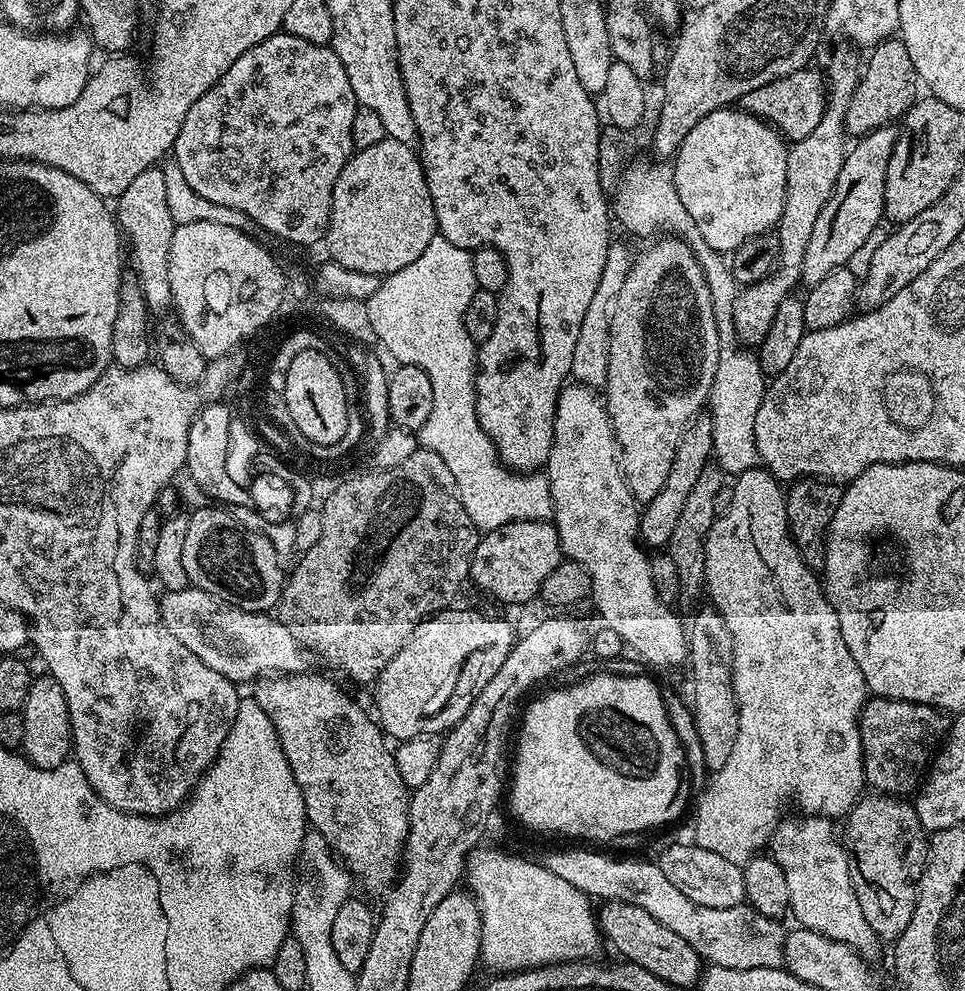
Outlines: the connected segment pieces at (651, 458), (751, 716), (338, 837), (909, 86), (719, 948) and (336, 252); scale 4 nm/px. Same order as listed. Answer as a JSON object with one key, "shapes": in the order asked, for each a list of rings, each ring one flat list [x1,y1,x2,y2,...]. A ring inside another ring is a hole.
{"shapes":[[[660,238,652,243,656,242,633,259,630,274,626,282,622,282,622,294,618,294,618,306,610,318,606,407,616,435,620,469,624,471,632,495,640,502,652,500,654,494,662,490,685,428,703,409,700,407,709,403,720,349,710,286,698,258,682,239]],[[757,466,746,470,731,481,734,498,730,502,730,510,717,516,712,523,710,534,704,547,704,582,706,596,709,596,711,607,716,609,723,620,726,630,730,630,732,639,732,685,738,702,738,742,734,742,734,750,730,758,726,758,726,766,711,777,708,789,700,796,700,805,696,808,696,836,694,843,699,848,710,850,721,858,727,858,741,866,752,860,757,854,763,853,769,847,776,828,785,815,784,807,793,800,799,811,806,816,827,816,829,818,847,817,860,799,866,788,864,779,864,755,860,741,860,712,864,709,870,693,862,678,862,670,858,670,858,662,854,662,854,654,846,650,846,638,842,638,842,630,838,626,838,614,834,606,830,606,828,595,824,593,821,577,813,568,806,566,800,553,800,547,792,538,788,529,788,502,781,481,777,480,767,467]],[[307,671,295,674,272,674,267,678,261,678,255,681,254,688,256,688,256,692,254,692,254,698,258,702,258,706,262,706,262,710,266,710,266,718,270,718,270,722,274,722,274,730,278,734,278,738,282,742,282,750,286,754,286,762,290,762,294,782,298,782,298,790,302,790,304,814,311,831,322,834,322,838,326,838,326,842,332,847,333,853,338,857,340,863,352,873,358,881,359,887,361,884,364,888,387,889,397,879,402,867,402,849,404,840,408,837,410,789,406,786,406,782,402,782,402,774,398,774,396,757,379,723,369,713,368,717,334,681,326,680,322,676,312,675,311,671]],[[884,40,875,45,871,52,872,57,869,60,867,57,866,67,860,73,860,81,854,90,844,119,845,129,851,135,853,132,853,137,856,138,879,128,895,125,918,99,914,62,910,60,910,53,906,50,903,40]],[[588,846,576,847,580,848,560,848,557,852,550,853,548,857,543,857,544,867,548,868,550,874,558,874,558,878,570,882,572,886,597,901,617,900,618,902,630,902,634,906,642,906,642,910,646,910,646,914,650,914,650,918,658,918,658,922,662,922,662,926,667,926,670,930,674,930,674,934,678,934,678,938,686,938,686,942,690,942,690,946,694,946,694,950,700,955,701,961,708,964,730,966,738,970,750,970,758,966,778,968,783,965,786,932,785,929,780,929,782,926,780,920,771,920,766,918,766,914,758,914,758,910,748,907,747,903,729,908,698,906,698,902,686,898,686,894,682,894,682,890,675,888,670,882,670,878,666,878,666,874,662,874,659,863,652,861,651,864,648,860,619,860,618,857,607,856,604,852,591,852,588,849,591,847]],[[385,138,382,142,374,142,374,146,353,151,342,174,338,174,338,182,334,182,328,233,323,239,332,255,329,256,331,263,346,266,346,270,383,278,402,270,402,266,410,266,410,262,430,246,437,234,436,215,424,177,424,166,413,145]]]}

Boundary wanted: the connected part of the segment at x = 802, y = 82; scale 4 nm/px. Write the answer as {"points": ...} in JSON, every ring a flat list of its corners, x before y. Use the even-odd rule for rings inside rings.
{"points":[[809,66,802,70,794,70,794,74,786,74,786,78,774,78,774,82,766,82,766,86,750,90,750,94,742,94,738,101,739,107,771,124,785,141,795,142,806,138,806,134,810,134,810,130,818,126,828,105,825,73,815,72,814,69,815,67]]}

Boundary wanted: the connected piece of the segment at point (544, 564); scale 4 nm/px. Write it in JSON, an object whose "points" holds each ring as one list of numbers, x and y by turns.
{"points":[[523,520,510,522,506,526,496,528,492,532,481,535,478,546,472,555,471,583,476,583,488,596,501,600,504,604,524,604,527,600,536,600,540,594,542,582,559,566,562,559,560,535,556,532,555,523,546,520]]}

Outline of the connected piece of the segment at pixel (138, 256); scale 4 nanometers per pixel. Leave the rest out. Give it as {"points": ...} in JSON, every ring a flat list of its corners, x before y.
{"points":[[163,167,142,170,130,186,115,201,114,215,120,231,126,237,126,248,132,251,130,268,136,281,142,286,142,294,148,303,149,313,169,311,172,308,170,294,170,241,177,224,170,218,170,206,166,206,166,178]]}

